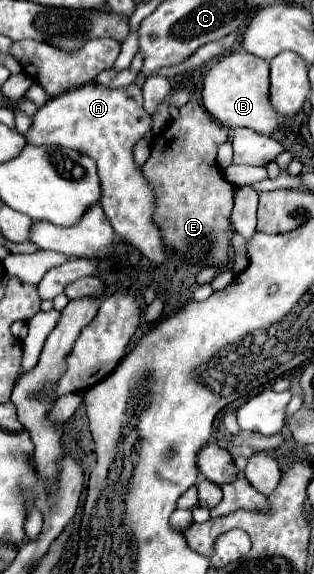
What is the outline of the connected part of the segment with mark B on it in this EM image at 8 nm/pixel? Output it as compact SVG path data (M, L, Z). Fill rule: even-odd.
M229 52L217 60L205 74L201 100L205 110L225 128L251 128L261 134L271 134L283 118L269 106L269 62L249 52Z

